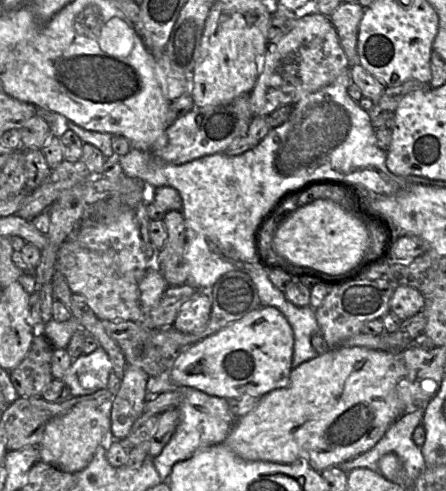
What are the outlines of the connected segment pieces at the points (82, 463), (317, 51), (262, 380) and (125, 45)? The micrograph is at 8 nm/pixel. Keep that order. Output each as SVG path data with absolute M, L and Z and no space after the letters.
M88 401L77 403L69 412L49 420L38 445L40 460L61 471L77 473L86 468L99 446L106 445L110 437L111 419L107 408L92 406Z
M320 13L306 15L296 21L289 33L268 44L262 72L250 92L250 110L254 117L262 117L280 106L293 106L308 94L333 83L350 67L330 18Z
M260 306L242 319L182 350L169 371L178 387L192 387L211 396L233 399L248 394L262 398L290 382L294 333L274 306Z
M112 18L102 27L99 46L111 57L127 57L133 49L133 33L136 33L136 29L131 21L126 23L119 18Z

